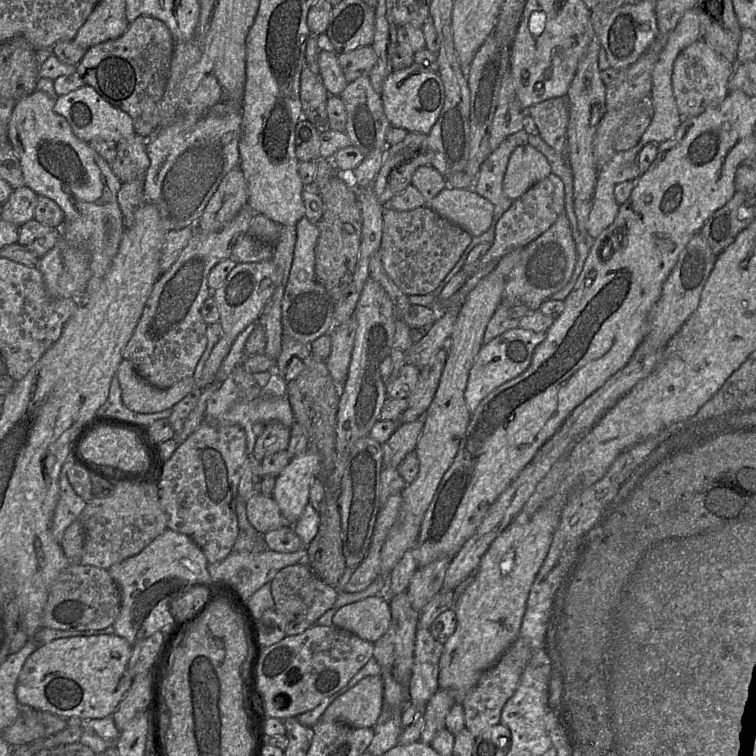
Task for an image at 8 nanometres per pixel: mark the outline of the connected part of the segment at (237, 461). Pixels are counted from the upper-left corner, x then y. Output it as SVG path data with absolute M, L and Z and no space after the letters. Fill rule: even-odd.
M202 422L178 445L173 455L162 462L157 485L160 503L168 515L167 529L189 536L201 548L208 563L217 563L225 559L233 550L239 535L235 503L238 483L248 457L246 434L240 426Z

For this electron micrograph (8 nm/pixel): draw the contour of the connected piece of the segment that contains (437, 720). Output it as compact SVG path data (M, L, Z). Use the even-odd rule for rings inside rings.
M442 688L430 698L426 704L425 725L420 738L422 743L430 745L433 738L446 728L445 719L454 703L451 694Z

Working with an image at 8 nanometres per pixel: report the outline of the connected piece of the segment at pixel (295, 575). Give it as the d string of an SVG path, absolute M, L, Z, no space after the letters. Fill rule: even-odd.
M295 564L282 568L270 582L275 609L288 621L307 620L315 623L337 598L337 588L322 582L307 564Z

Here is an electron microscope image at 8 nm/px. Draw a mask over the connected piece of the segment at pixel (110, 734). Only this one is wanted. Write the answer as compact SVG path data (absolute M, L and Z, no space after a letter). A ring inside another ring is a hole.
M113 715L104 718L83 719L80 742L90 747L95 753L118 746L120 730Z

